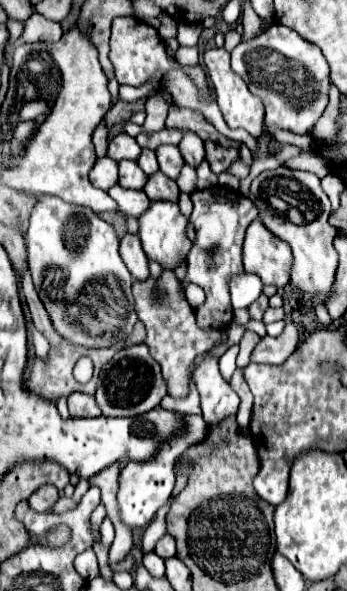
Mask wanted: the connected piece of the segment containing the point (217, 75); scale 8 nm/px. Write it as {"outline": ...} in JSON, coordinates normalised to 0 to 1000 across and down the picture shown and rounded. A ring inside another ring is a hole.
{"outline":[[[611,81],[594,85],[588,91],[588,108],[599,115],[605,135],[617,142],[622,152],[622,166],[628,166],[628,179],[640,186],[640,196],[651,203],[651,210],[663,217],[703,217],[715,227],[726,227],[732,234],[749,234],[749,227],[761,223],[761,179],[749,173],[749,166],[738,166],[709,139],[663,115],[663,88],[651,88],[646,81]]]}

